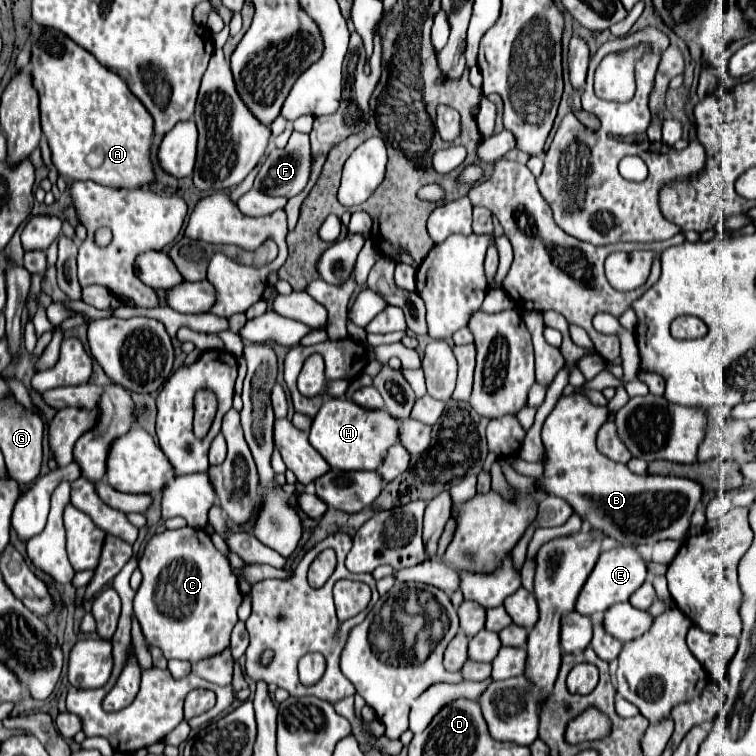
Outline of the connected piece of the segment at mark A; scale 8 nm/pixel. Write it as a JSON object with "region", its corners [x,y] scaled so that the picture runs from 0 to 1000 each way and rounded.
{"region":[[[52,33],[41,36],[41,81],[44,110],[54,131],[54,168],[70,200],[70,216],[78,231],[99,239],[120,237],[149,250],[189,250],[208,239],[200,221],[202,155],[189,142],[189,136],[165,115],[165,107],[157,99],[136,89],[118,67],[107,65],[78,41],[57,38]]]}

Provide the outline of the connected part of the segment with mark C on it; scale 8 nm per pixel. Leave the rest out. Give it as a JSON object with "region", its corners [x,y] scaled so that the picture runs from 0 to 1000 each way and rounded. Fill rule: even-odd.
{"region":[[[242,697],[202,708],[184,739],[184,753],[189,758],[189,771],[179,787],[179,816],[187,824],[197,853],[210,856],[221,872],[253,877],[292,864],[303,853],[303,840],[313,824],[313,803],[319,800],[321,787],[313,763],[306,758],[303,742],[284,726],[279,710],[269,700]]]}

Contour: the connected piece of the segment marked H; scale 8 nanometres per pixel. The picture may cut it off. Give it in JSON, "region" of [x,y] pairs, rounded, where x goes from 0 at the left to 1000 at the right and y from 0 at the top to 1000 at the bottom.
{"region":[[[435,525],[414,554],[409,583],[425,599],[425,604],[440,618],[451,623],[496,623],[515,591],[528,586],[530,560],[512,541],[483,541],[462,528]]]}

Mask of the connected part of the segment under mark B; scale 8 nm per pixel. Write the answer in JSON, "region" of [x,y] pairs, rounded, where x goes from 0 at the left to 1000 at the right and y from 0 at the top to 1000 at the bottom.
{"region":[[[776,522],[742,525],[716,567],[724,610],[721,628],[710,639],[721,652],[747,660],[784,700],[800,702],[803,710],[824,721],[864,721],[874,713],[903,716],[919,668],[927,660],[925,639],[906,631],[845,631],[829,615],[798,604],[790,597],[787,581],[803,552],[803,538],[784,536]]]}

